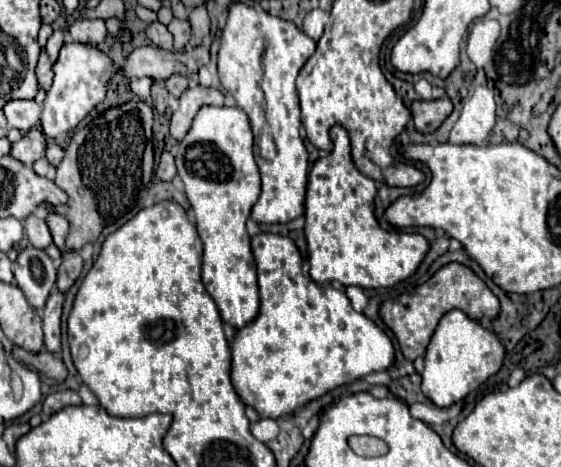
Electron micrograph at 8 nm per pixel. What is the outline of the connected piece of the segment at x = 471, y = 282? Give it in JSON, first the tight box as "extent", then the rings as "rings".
{"extent":[381,263,501,361],"rings":[[[449,263],[441,267],[427,283],[423,283],[415,291],[403,293],[397,299],[385,301],[381,307],[381,319],[395,333],[405,359],[415,361],[417,357],[425,355],[439,319],[453,309],[463,311],[473,321],[481,321],[483,317],[497,319],[501,305],[499,305],[499,299],[493,295],[493,291],[485,285],[485,281],[479,279],[469,267],[459,263]]]}

